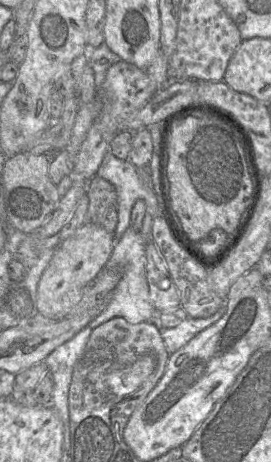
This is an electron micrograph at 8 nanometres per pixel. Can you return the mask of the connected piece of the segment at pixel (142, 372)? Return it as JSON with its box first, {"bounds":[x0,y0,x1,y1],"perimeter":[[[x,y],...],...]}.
{"bounds":[105,354,156,396],"perimeter":[[[150,354],[141,356],[132,365],[105,376],[106,385],[117,396],[135,392],[154,372],[156,361]]]}

